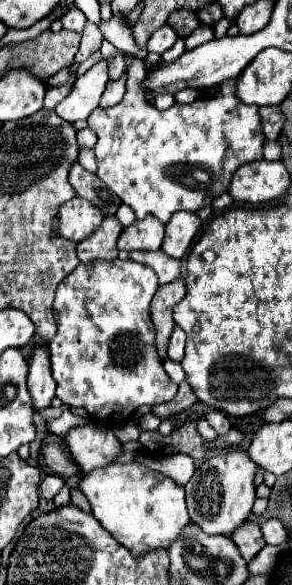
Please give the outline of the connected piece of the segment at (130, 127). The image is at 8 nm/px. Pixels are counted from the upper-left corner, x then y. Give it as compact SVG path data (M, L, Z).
M135 59L129 65L127 91L121 103L109 109L97 107L87 123L97 133L97 175L99 179L125 203L133 209L137 219L143 219L147 213L155 215L161 223L167 223L175 211L199 211L209 205L215 197L227 191L233 171L247 163L261 159L261 147L265 143L261 125L259 125L259 107L245 105L235 97L235 79L221 85L219 93L211 99L197 99L189 105L175 103L173 107L159 111L155 109L143 89L141 75L147 73L147 67L141 59Z

